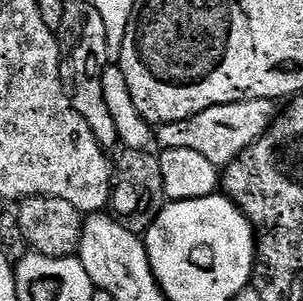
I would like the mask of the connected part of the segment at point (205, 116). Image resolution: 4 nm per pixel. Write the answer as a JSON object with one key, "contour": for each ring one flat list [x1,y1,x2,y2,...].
{"contour":[[241,100,231,104,212,106,192,118,157,125,156,144,162,150,167,148,196,150,204,154,208,162,212,162,219,170,222,170,270,129,276,115,274,108,276,104,272,100]]}

